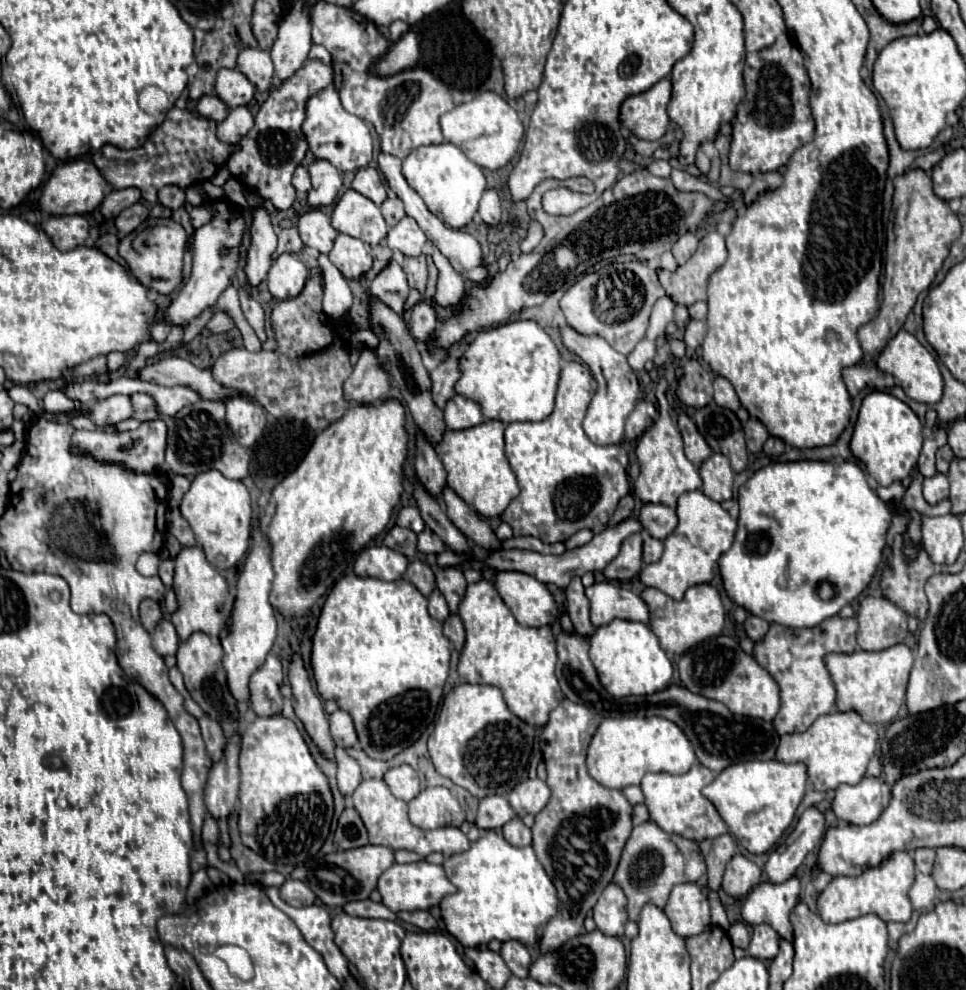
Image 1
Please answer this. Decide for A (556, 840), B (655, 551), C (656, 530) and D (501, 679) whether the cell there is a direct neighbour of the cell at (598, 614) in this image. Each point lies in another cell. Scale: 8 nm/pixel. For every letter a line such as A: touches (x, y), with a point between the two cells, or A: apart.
A: apart
B: apart
C: apart
D: apart

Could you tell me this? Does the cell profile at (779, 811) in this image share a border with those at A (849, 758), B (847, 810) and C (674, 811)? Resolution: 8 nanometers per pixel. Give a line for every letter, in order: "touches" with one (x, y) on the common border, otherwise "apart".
A: touches (796, 762)
B: apart
C: touches (714, 805)

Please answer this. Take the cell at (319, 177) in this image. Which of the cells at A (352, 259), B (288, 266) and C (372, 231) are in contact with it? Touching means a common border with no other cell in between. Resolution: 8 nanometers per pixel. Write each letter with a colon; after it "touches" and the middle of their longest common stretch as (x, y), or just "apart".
A: apart
B: apart
C: touches (337, 197)

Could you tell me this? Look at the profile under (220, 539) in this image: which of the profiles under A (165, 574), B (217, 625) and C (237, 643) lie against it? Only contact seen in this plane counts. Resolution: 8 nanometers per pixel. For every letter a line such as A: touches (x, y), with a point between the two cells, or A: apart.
A: apart
B: touches (208, 560)
C: touches (250, 544)

